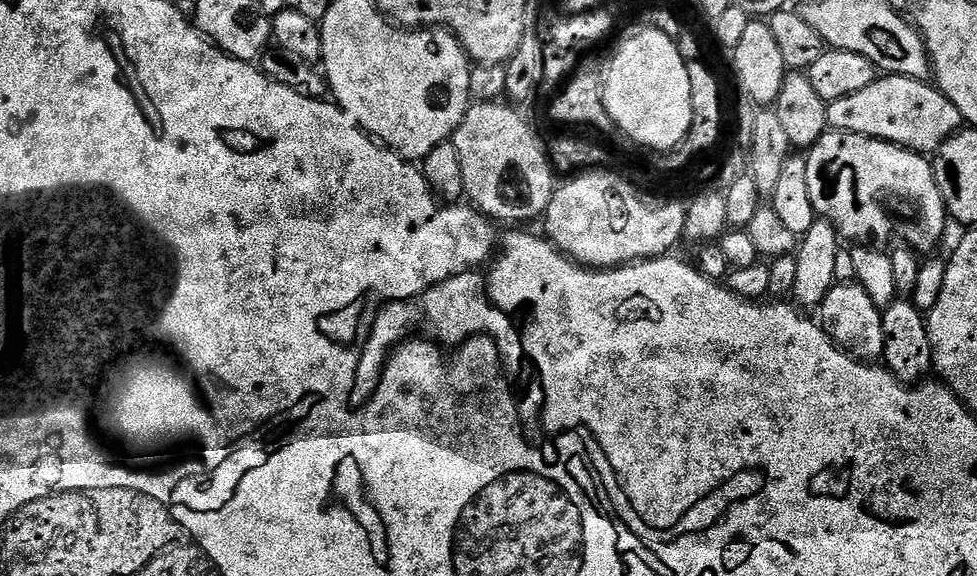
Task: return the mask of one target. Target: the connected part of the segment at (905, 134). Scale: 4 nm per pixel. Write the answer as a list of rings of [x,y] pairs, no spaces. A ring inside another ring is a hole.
[[[884,74],[866,90],[838,98],[827,105],[827,127],[837,132],[862,134],[873,140],[887,140],[899,148],[921,154],[935,154],[951,136],[961,131],[958,106],[928,80]]]

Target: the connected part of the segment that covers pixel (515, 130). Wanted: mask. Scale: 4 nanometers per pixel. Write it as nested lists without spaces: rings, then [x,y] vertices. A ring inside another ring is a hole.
[[[473,103],[468,113],[462,118],[452,143],[458,150],[458,162],[462,162],[462,178],[464,179],[464,195],[471,207],[484,213],[493,221],[500,220],[532,220],[543,217],[552,200],[554,191],[554,173],[548,161],[548,150],[545,141],[515,112],[507,103]]]

